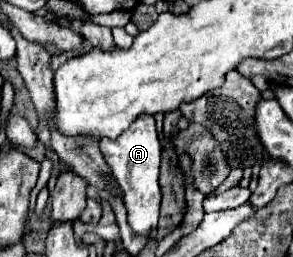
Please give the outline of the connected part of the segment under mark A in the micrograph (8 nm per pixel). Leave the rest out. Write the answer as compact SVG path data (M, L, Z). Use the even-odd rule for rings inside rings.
M140 116L116 140L110 140L110 138L100 140L100 150L102 150L108 166L112 168L112 174L116 176L116 180L124 192L124 202L126 202L126 210L128 210L128 224L134 228L134 232L148 236L150 228L158 224L158 210L160 210L160 198L162 198L160 186L158 186L162 144L158 140L154 116Z

